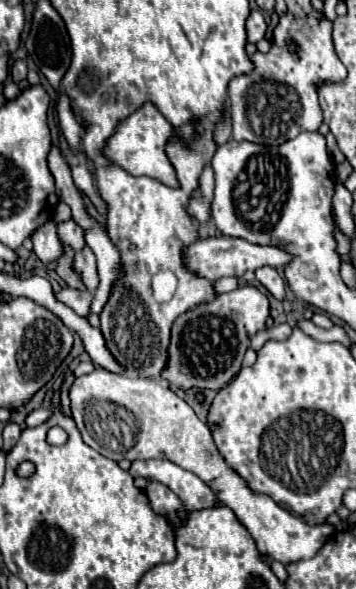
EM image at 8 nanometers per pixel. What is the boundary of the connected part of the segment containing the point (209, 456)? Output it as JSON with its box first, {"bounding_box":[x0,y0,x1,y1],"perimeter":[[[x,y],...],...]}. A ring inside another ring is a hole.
{"bounding_box":[69,367,335,563],"perimeter":[[[99,367],[93,373],[75,379],[69,397],[73,419],[89,447],[113,461],[161,457],[193,471],[235,513],[239,523],[243,523],[253,537],[257,549],[271,559],[281,563],[311,559],[335,531],[329,523],[307,525],[299,517],[281,509],[271,497],[251,491],[245,479],[229,467],[223,455],[215,449],[207,423],[203,423],[195,411],[169,389],[167,381],[117,375]]]}

